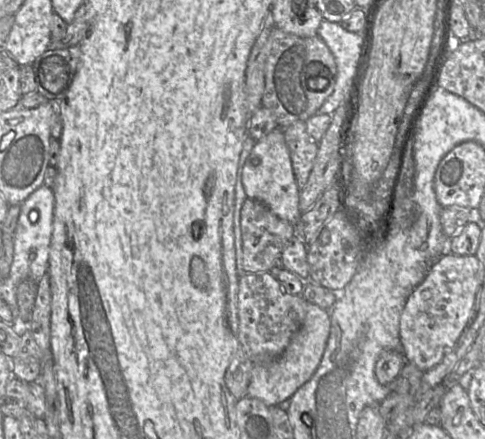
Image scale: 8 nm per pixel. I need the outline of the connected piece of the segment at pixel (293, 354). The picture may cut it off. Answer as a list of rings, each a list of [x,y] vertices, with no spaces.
[[[308,303],[302,326],[294,335],[284,352],[274,360],[260,364],[252,370],[248,396],[261,400],[268,407],[276,407],[291,399],[319,366],[330,332],[329,310]]]

